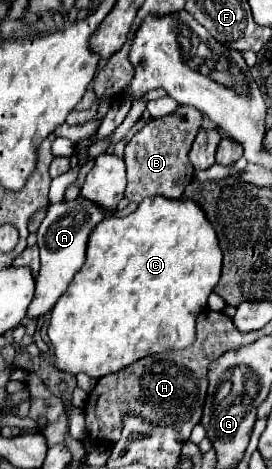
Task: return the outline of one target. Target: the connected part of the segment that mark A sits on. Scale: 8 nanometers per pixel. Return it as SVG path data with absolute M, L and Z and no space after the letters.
M79 196L69 202L61 204L51 204L47 210L47 216L43 218L39 232L37 232L37 246L41 250L41 268L37 274L37 288L33 302L29 304L29 318L37 318L45 314L47 310L53 308L57 298L67 290L71 278L81 270L85 264L85 254L87 254L87 240L93 228L111 212L105 212L101 206L95 202Z

